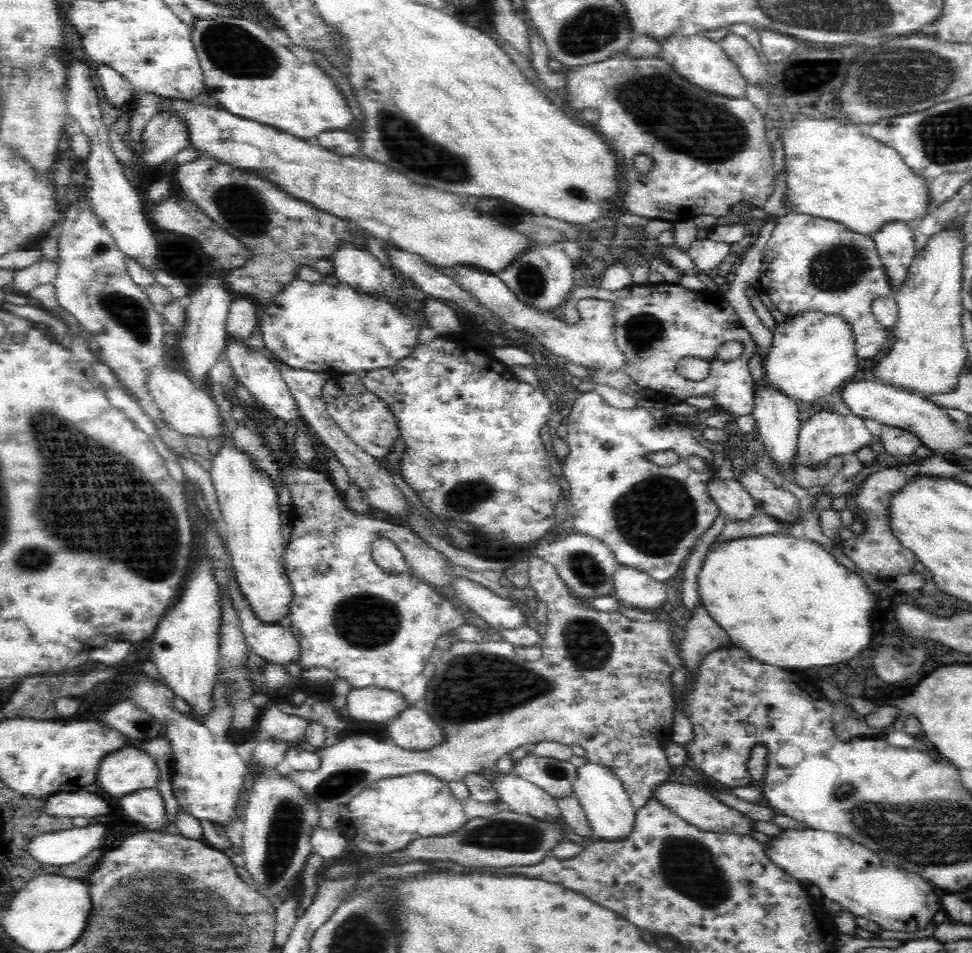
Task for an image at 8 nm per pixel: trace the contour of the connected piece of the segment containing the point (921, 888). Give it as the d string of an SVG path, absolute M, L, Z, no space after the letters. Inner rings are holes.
M808 826L800 829L783 828L782 834L772 837L770 844L766 844L766 851L768 851L768 859L788 872L796 881L806 881L808 884L818 886L824 898L839 903L843 910L849 911L854 916L874 921L884 930L900 932L922 930L930 926L930 920L933 920L934 914L940 910L940 898L930 882L926 882L918 874L906 872L897 865L886 863L876 852L851 842L840 833L829 833Z

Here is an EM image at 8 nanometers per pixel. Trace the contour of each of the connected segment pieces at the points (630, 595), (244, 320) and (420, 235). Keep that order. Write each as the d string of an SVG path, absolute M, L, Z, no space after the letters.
M619 565L613 576L615 598L623 606L656 608L666 602L666 584L648 576L640 569Z
M236 297L231 304L226 318L227 337L242 339L250 338L250 334L259 326L258 306L248 297Z
M164 98L157 112L179 114L187 124L189 146L199 150L202 157L262 175L294 198L355 223L398 249L419 254L428 264L444 266L444 272L456 265L472 265L472 268L498 275L536 246L525 234L496 224L490 216L480 216L474 210L476 202L460 194L422 186L362 155L334 154L313 139L298 138L270 125L206 105L200 99Z

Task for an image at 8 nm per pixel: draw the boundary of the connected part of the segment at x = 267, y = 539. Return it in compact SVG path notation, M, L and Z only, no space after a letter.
M235 445L221 446L211 460L211 479L216 488L218 504L221 512L221 520L226 520L226 536L228 548L232 548L230 557L234 564L236 580L248 600L248 606L256 617L266 620L264 624L275 624L274 620L280 620L280 616L286 616L291 612L293 590L290 579L285 569L284 540L282 540L282 520L280 519L279 490L274 485L272 478L262 471L256 464L250 461L248 454L236 448Z

